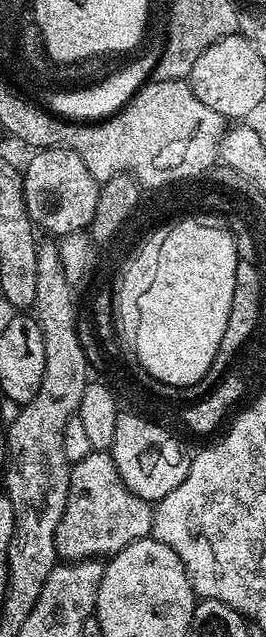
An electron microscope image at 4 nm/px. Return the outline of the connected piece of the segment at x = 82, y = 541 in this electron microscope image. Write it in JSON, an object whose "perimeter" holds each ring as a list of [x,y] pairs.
{"perimeter":[[[93,450],[82,460],[71,463],[68,472],[68,499],[62,512],[62,518],[56,529],[56,556],[65,563],[80,562],[84,559],[103,559],[126,548],[140,538],[146,538],[152,532],[153,503],[142,500],[122,484],[118,468],[111,453],[107,450]]]}

